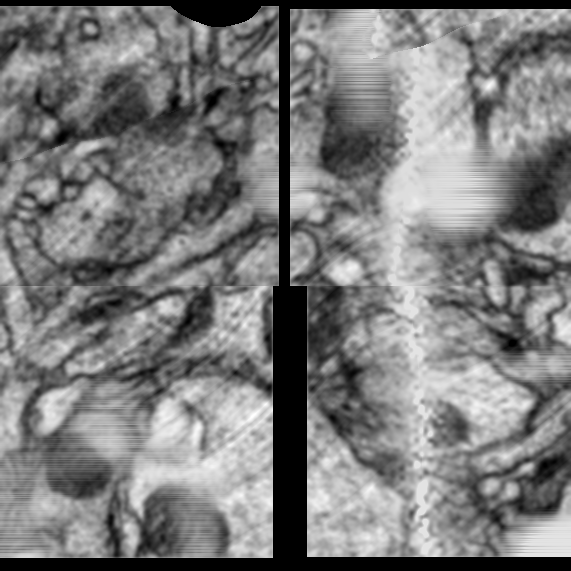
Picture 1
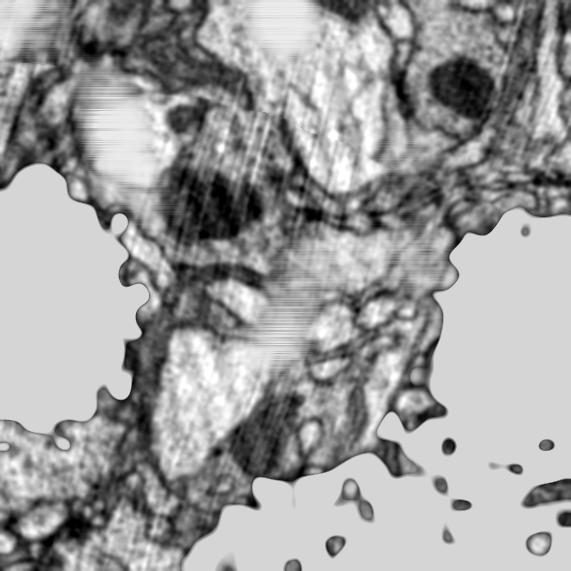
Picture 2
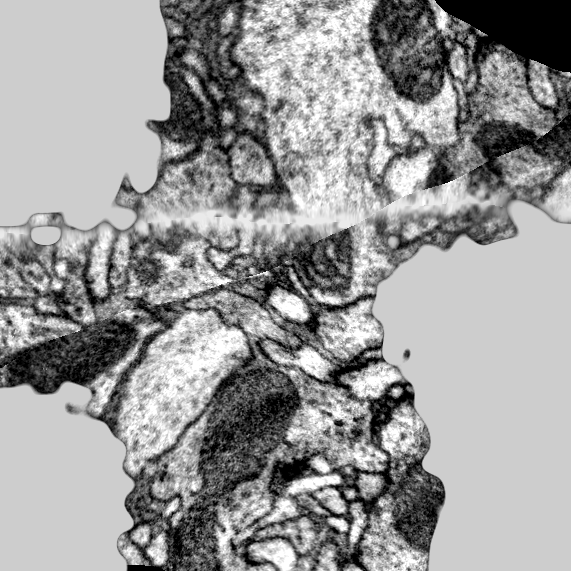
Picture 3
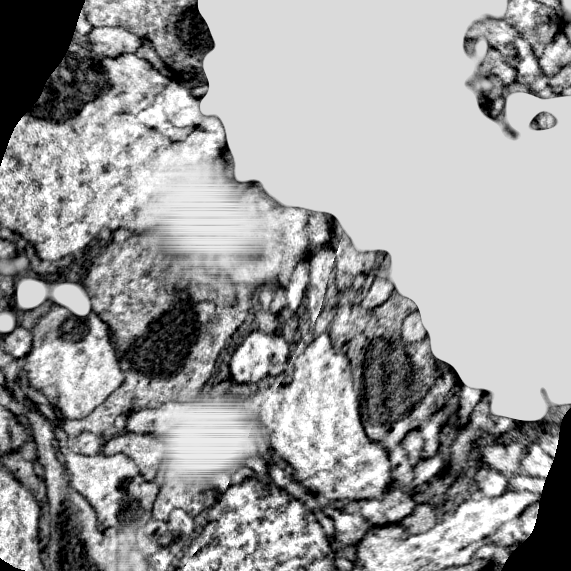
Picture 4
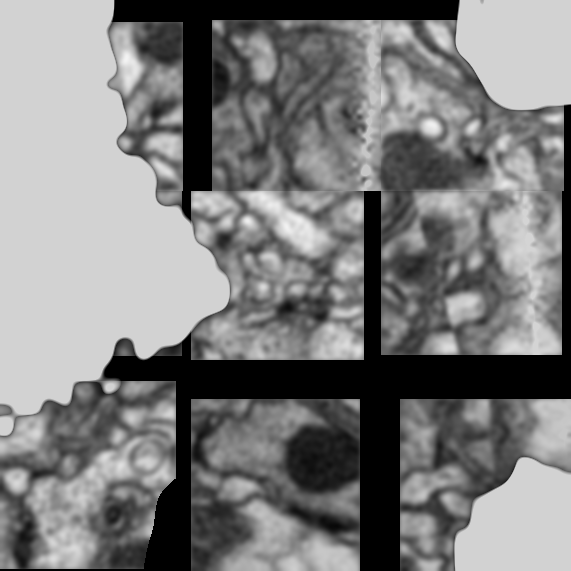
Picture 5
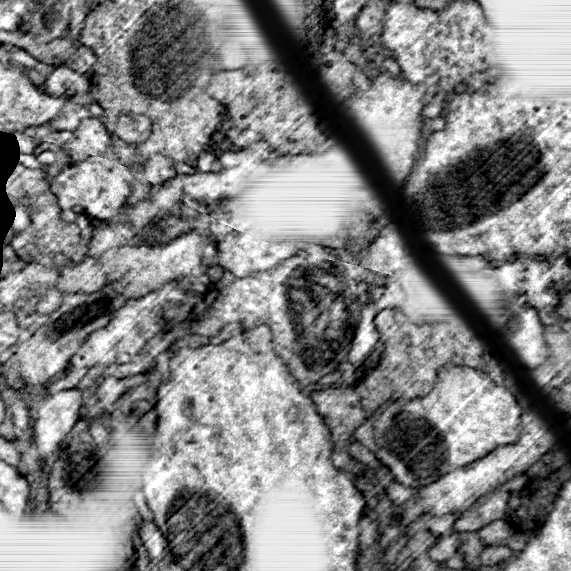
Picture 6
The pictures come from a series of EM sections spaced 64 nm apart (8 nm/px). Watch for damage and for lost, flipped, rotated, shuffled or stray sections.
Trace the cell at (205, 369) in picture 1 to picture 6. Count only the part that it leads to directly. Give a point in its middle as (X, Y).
(225, 333)

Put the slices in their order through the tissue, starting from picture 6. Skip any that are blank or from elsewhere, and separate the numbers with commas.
6, 3, 1, 5, 4, 2

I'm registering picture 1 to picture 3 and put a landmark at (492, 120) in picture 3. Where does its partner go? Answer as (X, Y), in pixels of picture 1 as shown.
(92, 491)

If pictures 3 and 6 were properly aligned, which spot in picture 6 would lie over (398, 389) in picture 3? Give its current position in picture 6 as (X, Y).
(201, 169)

